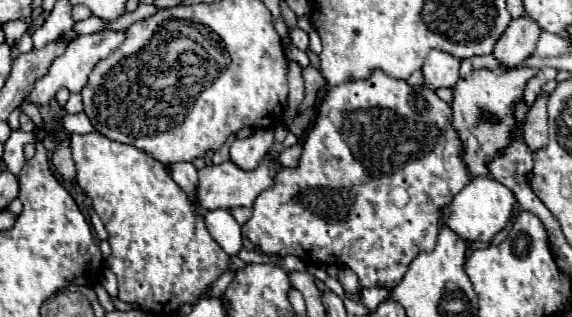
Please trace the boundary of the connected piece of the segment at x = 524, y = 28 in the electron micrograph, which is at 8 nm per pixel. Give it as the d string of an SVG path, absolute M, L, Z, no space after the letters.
M522 16L520 20L510 22L506 32L496 42L492 54L502 68L518 68L526 58L532 56L538 36L538 24L532 18Z

